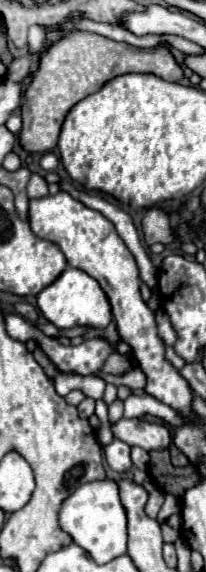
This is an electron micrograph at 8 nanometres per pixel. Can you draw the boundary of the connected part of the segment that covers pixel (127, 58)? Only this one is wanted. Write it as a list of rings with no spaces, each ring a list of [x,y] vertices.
[[[70,32],[64,38],[58,38],[46,52],[42,52],[32,82],[24,90],[24,102],[20,106],[20,146],[26,152],[50,152],[58,142],[68,110],[84,96],[96,92],[104,82],[128,72],[150,72],[168,82],[178,82],[182,78],[182,68],[176,64],[168,48],[156,46],[144,50],[92,32]]]

